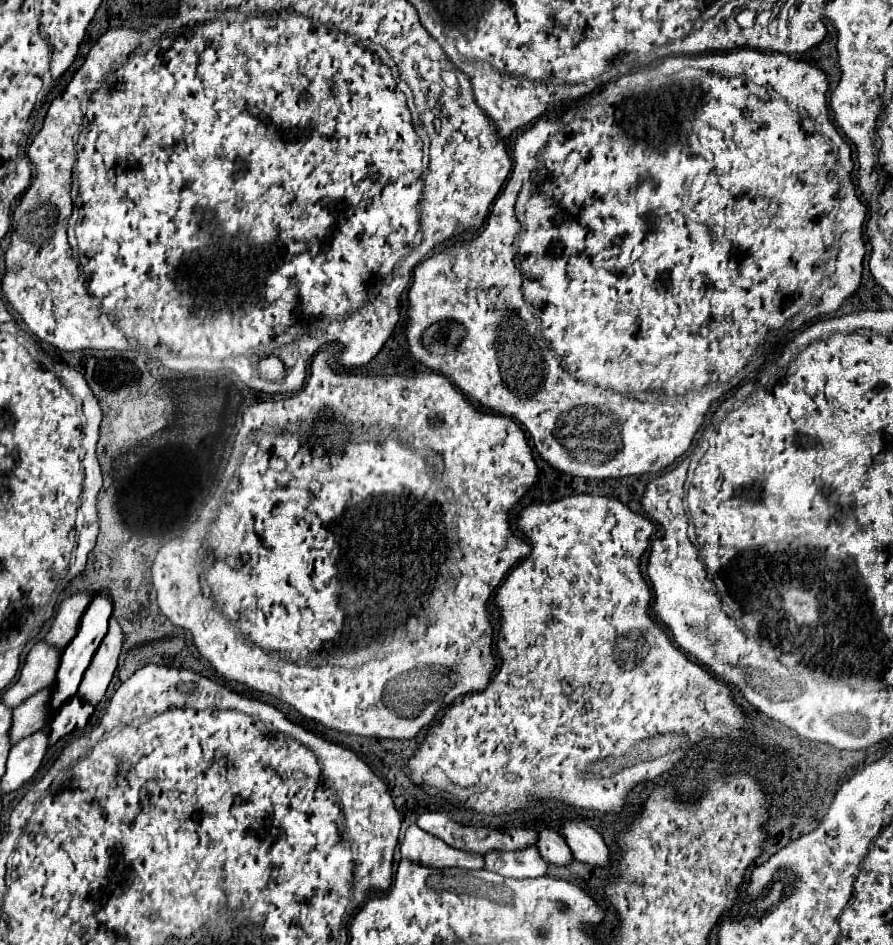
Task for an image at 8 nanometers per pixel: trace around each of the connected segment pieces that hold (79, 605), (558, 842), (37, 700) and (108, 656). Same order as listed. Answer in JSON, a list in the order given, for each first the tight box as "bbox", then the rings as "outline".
[{"bbox":[46,590,90,648],"outline":[[[82,590],[72,592],[68,598],[64,598],[56,610],[56,616],[52,620],[52,626],[46,634],[46,642],[58,648],[66,648],[66,644],[76,636],[80,618],[84,614],[84,608],[88,606],[90,596]]]},{"bbox":[536,828,572,866],"outline":[[[550,828],[540,830],[536,838],[536,848],[540,850],[540,856],[546,862],[562,866],[572,860],[572,850],[568,848],[566,840],[556,830],[550,830]]]},{"bbox":[10,686,52,744],"outline":[[[52,686],[40,690],[40,694],[34,694],[32,698],[26,698],[20,706],[14,708],[12,730],[10,730],[12,744],[16,744],[20,738],[48,726],[50,716],[52,716],[52,714],[48,714],[50,696],[52,696]]]},{"bbox":[78,618,122,704],"outline":[[[112,618],[108,634],[104,636],[96,654],[92,656],[92,662],[80,682],[80,688],[78,688],[80,698],[84,698],[90,704],[98,704],[102,700],[114,676],[114,670],[118,666],[120,650],[122,650],[122,628],[120,628],[120,622]]]}]

